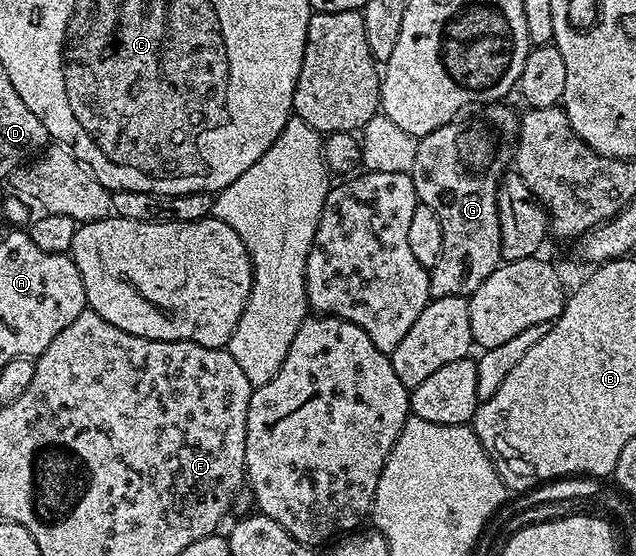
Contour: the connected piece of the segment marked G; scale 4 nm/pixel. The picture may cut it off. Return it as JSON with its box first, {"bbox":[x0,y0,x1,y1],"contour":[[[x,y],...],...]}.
{"bbox":[410,158,502,299],"contour":[[[418,158],[413,160],[410,175],[413,186],[416,188],[419,203],[436,212],[443,233],[443,251],[440,252],[436,264],[430,268],[429,294],[431,299],[450,295],[469,297],[491,275],[502,260],[497,187],[491,186],[488,182],[483,186],[472,184],[467,187],[457,185],[447,187],[434,172],[418,170]]]}

